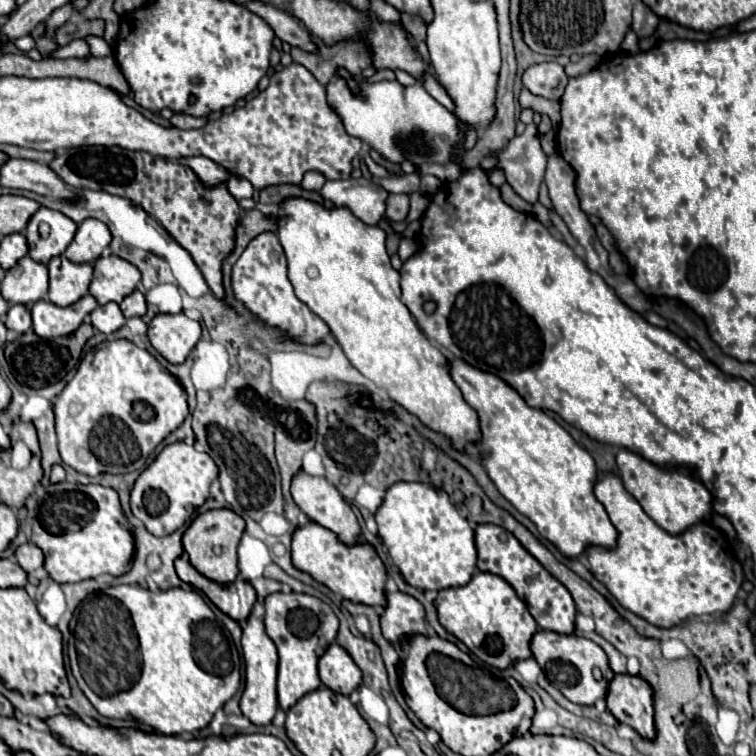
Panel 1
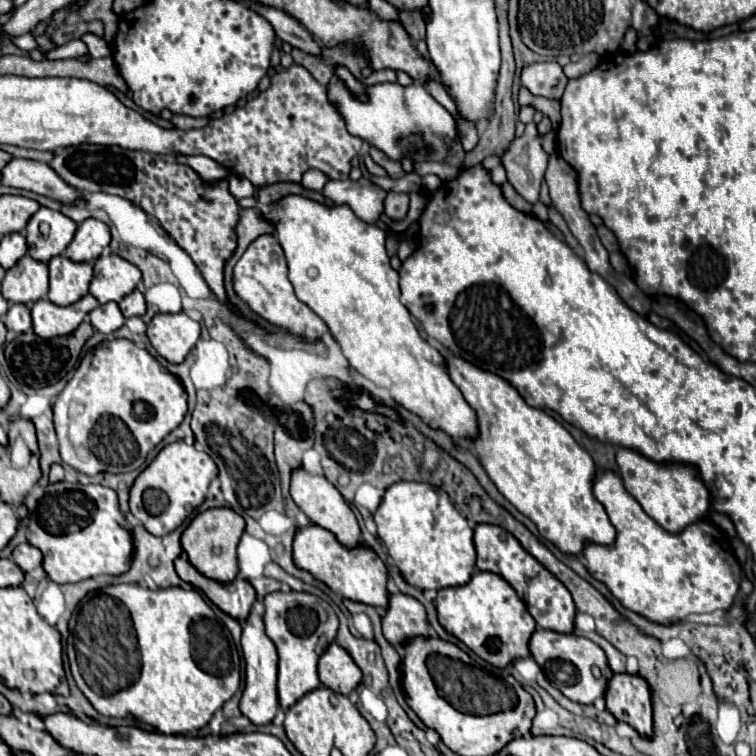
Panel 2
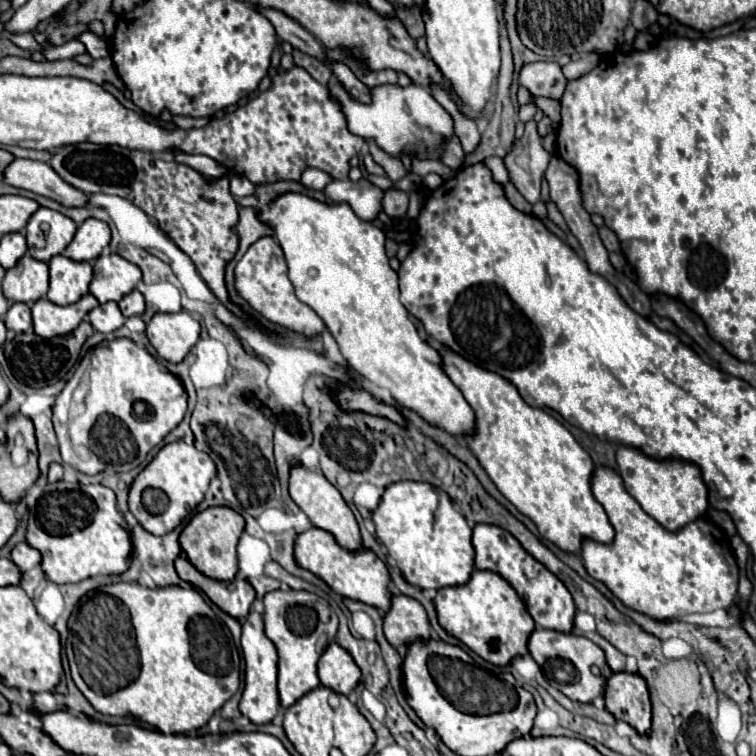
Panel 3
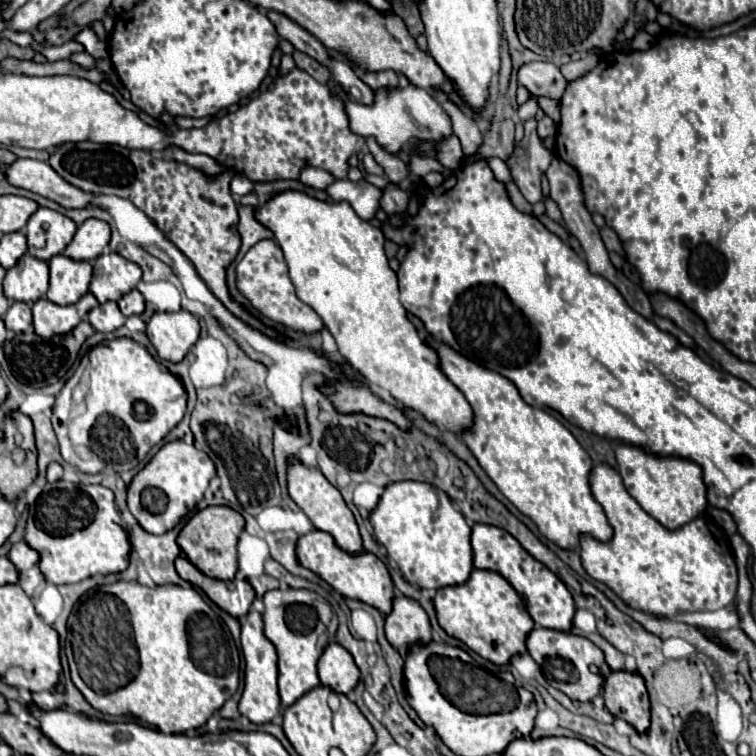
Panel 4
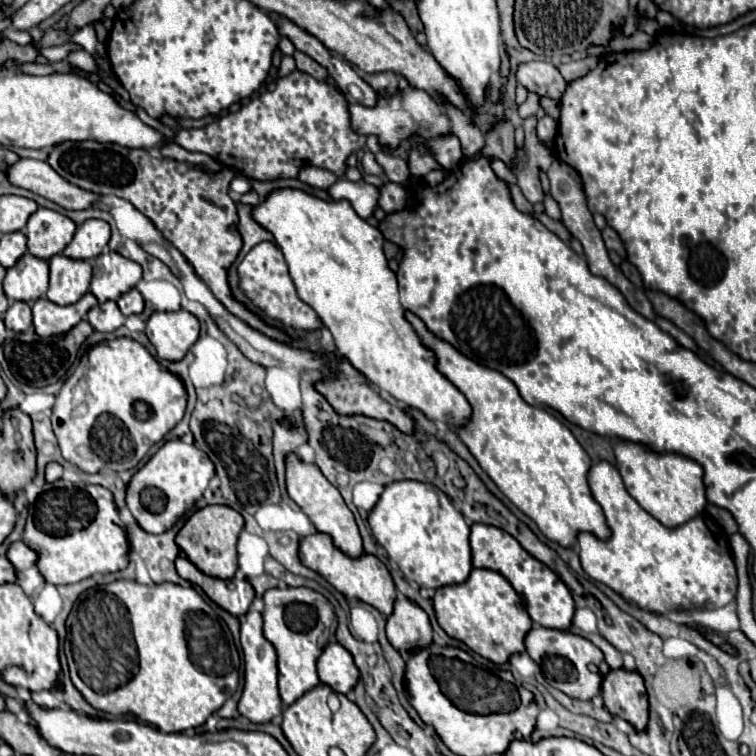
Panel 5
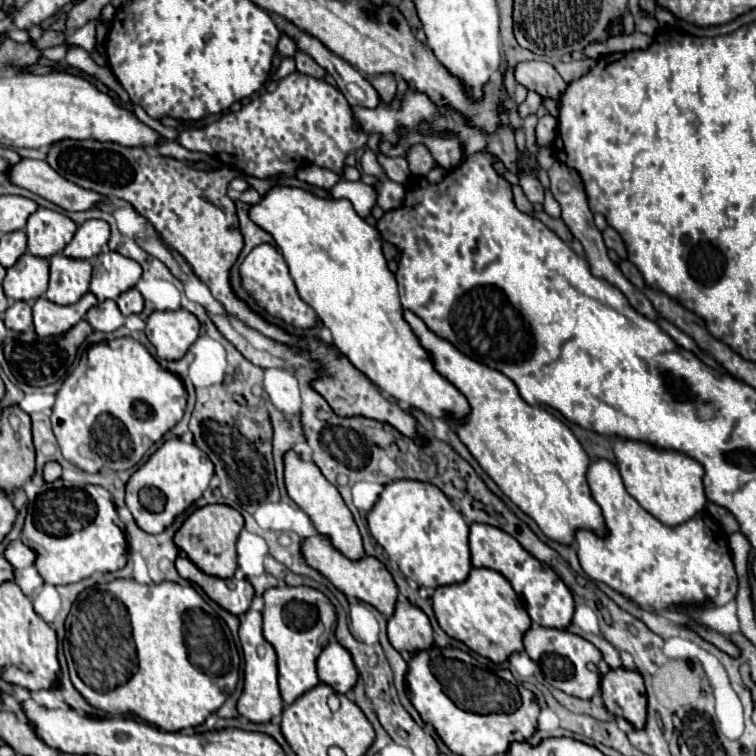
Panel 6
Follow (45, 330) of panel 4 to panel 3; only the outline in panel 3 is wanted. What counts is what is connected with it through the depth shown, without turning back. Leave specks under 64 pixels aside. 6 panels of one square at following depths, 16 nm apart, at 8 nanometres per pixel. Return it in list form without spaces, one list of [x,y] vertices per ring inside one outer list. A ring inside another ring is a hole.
[[[86,294],[84,298],[80,298],[70,306],[58,306],[58,304],[52,304],[50,300],[38,300],[32,306],[34,330],[40,338],[70,334],[96,306],[98,306],[98,300],[92,294]]]

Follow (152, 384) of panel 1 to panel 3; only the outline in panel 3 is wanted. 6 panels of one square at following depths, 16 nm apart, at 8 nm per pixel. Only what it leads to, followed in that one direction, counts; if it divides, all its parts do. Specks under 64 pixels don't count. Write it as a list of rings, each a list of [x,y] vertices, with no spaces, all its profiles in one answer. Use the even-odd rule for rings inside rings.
[[[116,338],[90,350],[78,364],[74,376],[54,402],[54,430],[60,444],[62,460],[76,470],[94,476],[102,470],[130,472],[144,464],[148,452],[174,430],[186,414],[186,390],[176,376],[162,370],[148,350],[128,338]]]

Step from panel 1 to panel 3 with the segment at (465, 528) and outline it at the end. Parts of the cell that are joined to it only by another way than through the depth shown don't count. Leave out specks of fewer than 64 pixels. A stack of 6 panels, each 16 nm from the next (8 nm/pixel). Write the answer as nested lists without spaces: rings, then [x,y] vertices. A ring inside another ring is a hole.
[[[394,482],[386,488],[376,512],[372,514],[376,524],[376,538],[388,548],[388,554],[400,568],[404,580],[418,588],[446,588],[466,584],[474,572],[474,546],[472,528],[464,516],[452,506],[448,494],[426,482]]]

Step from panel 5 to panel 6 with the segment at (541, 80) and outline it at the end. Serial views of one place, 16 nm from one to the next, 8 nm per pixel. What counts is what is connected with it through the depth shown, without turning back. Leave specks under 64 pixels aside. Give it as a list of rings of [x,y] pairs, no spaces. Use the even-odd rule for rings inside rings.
[[[520,62],[516,66],[516,80],[544,98],[558,100],[566,90],[566,82],[548,62]]]

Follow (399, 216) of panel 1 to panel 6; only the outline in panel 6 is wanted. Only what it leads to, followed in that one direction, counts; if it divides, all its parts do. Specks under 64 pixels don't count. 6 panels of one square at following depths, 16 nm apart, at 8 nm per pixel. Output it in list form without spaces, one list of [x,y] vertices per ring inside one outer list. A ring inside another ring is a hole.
[[[382,178],[382,184],[376,186],[376,190],[378,190],[378,206],[384,212],[390,212],[390,210],[396,210],[396,208],[404,206],[406,190],[404,190],[402,184],[396,184],[388,178]]]

